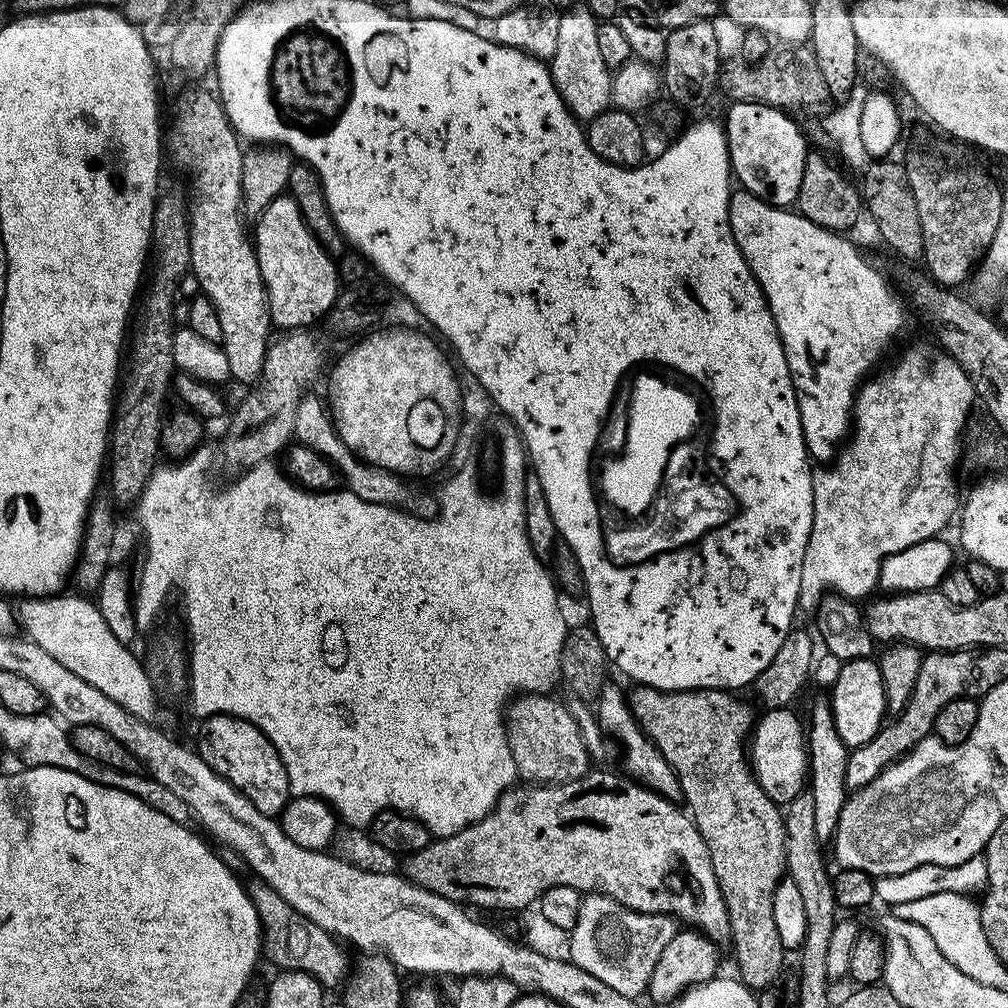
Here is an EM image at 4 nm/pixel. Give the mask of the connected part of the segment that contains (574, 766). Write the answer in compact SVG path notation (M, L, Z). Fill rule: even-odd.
M530 692L520 694L507 705L504 717L504 729L510 742L510 754L514 754L516 775L524 782L543 782L550 784L567 784L570 780L577 780L587 776L590 771L590 753L580 733L576 719L572 716L569 705L559 704L552 694Z

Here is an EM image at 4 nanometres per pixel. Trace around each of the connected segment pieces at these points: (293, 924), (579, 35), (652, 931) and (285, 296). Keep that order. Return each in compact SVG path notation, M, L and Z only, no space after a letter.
M256 882L256 885L251 885L250 895L260 919L263 955L269 956L277 964L277 969L305 972L325 986L336 984L344 975L349 975L345 945L337 937L310 922L310 918L298 914L298 910L294 910L294 906L290 906L290 902L286 902L286 898L282 898L282 894L275 892L269 884Z
M577 6L565 11L558 22L558 46L550 61L552 81L568 109L581 122L593 120L612 104L613 69L602 62L598 47L598 21L589 8Z
M593 892L585 895L580 901L578 918L570 930L569 936L572 937L568 940L567 955L573 964L587 974L594 975L606 985L612 986L619 994L640 998L645 995L648 980L652 976L658 958L662 958L662 950L666 950L666 946L675 938L677 931L677 921L671 916L646 916L642 912L635 912L622 906L614 898Z
M287 194L274 198L255 224L254 247L273 325L284 328L280 330L304 330L315 320L323 321L342 291L340 269L306 226L296 199Z

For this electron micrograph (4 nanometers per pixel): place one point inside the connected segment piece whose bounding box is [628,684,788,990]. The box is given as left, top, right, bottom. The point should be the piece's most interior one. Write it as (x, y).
(702, 732)

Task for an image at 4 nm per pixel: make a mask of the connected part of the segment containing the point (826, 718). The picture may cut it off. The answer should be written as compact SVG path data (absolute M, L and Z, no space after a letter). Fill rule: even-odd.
M827 699L820 700L813 706L808 720L806 716L806 743L808 746L806 788L814 798L814 830L818 830L820 841L828 842L836 835L842 806L848 801L850 795L849 789L845 788L846 762L850 750L844 745L842 738L838 738L838 728L834 726L832 706Z

